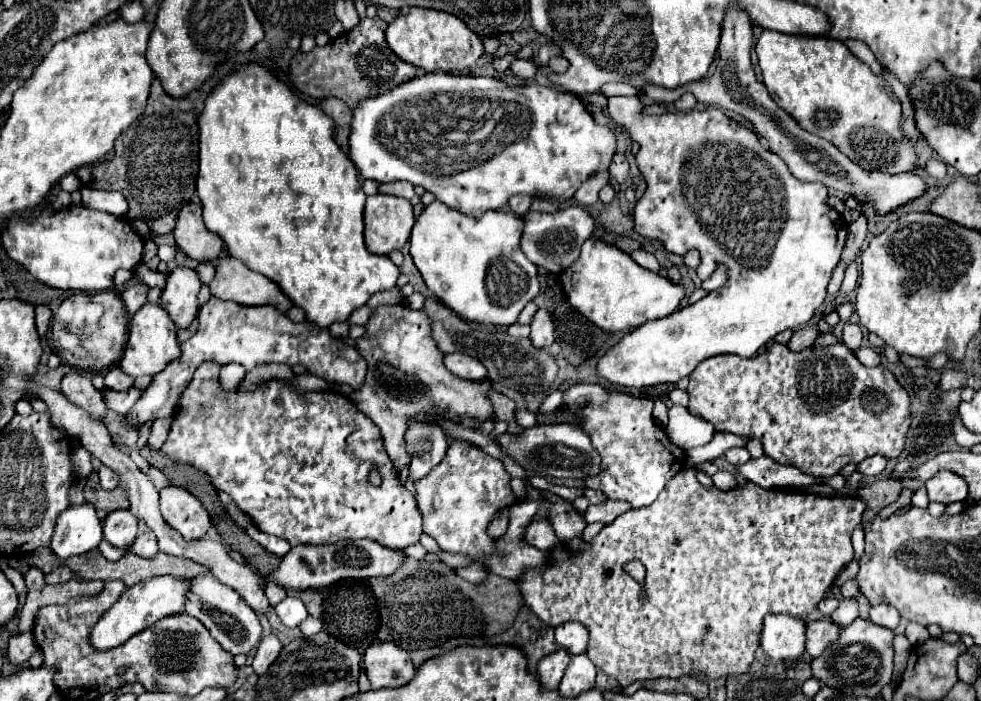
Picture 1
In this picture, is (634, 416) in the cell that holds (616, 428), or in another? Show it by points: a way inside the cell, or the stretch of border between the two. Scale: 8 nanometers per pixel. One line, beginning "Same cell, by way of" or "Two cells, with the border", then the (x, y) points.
Same cell, by way of (625, 419)

